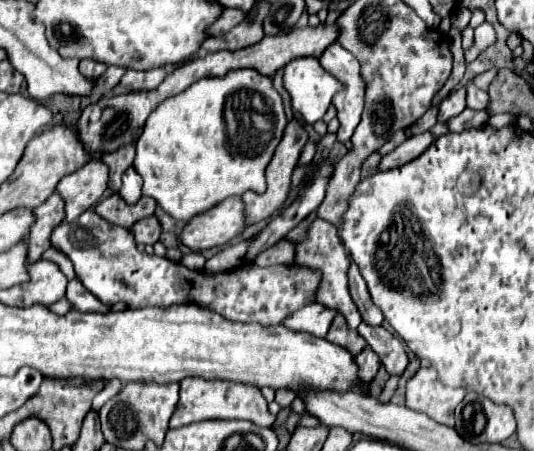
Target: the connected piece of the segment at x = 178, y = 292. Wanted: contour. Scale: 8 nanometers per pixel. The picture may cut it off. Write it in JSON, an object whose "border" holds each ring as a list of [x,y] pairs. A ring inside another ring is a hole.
{"border":[[[93,209],[81,213],[75,221],[63,221],[51,233],[51,247],[67,255],[75,267],[77,279],[103,303],[125,301],[129,307],[171,307],[181,303],[195,303],[225,315],[231,321],[277,325],[289,313],[311,305],[317,283],[321,279],[319,271],[307,267],[267,267],[241,265],[239,269],[207,275],[203,271],[191,271],[181,263],[169,261],[165,257],[139,253],[133,243],[133,233],[123,227],[105,223]]]}

